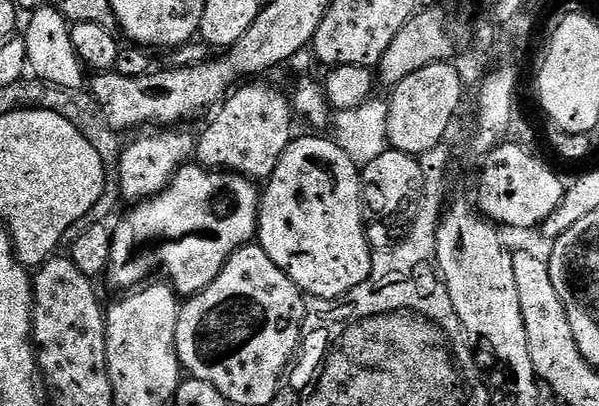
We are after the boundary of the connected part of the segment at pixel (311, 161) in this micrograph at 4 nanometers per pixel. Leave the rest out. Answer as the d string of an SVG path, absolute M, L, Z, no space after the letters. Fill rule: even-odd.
M296 137L289 144L289 148L285 148L285 152L281 156L277 168L272 172L271 177L266 179L265 185L262 187L261 197L259 199L259 229L257 231L257 242L258 245L263 247L263 251L269 256L269 260L273 260L273 262L277 264L277 268L281 268L289 275L293 280L293 284L297 284L304 295L326 300L342 298L343 295L349 293L353 288L357 288L357 284L364 282L371 271L373 246L367 243L367 230L363 227L363 214L365 215L365 203L363 200L361 170L360 167L355 166L353 160L346 155L340 143L335 140L334 142L330 142L327 138Z

